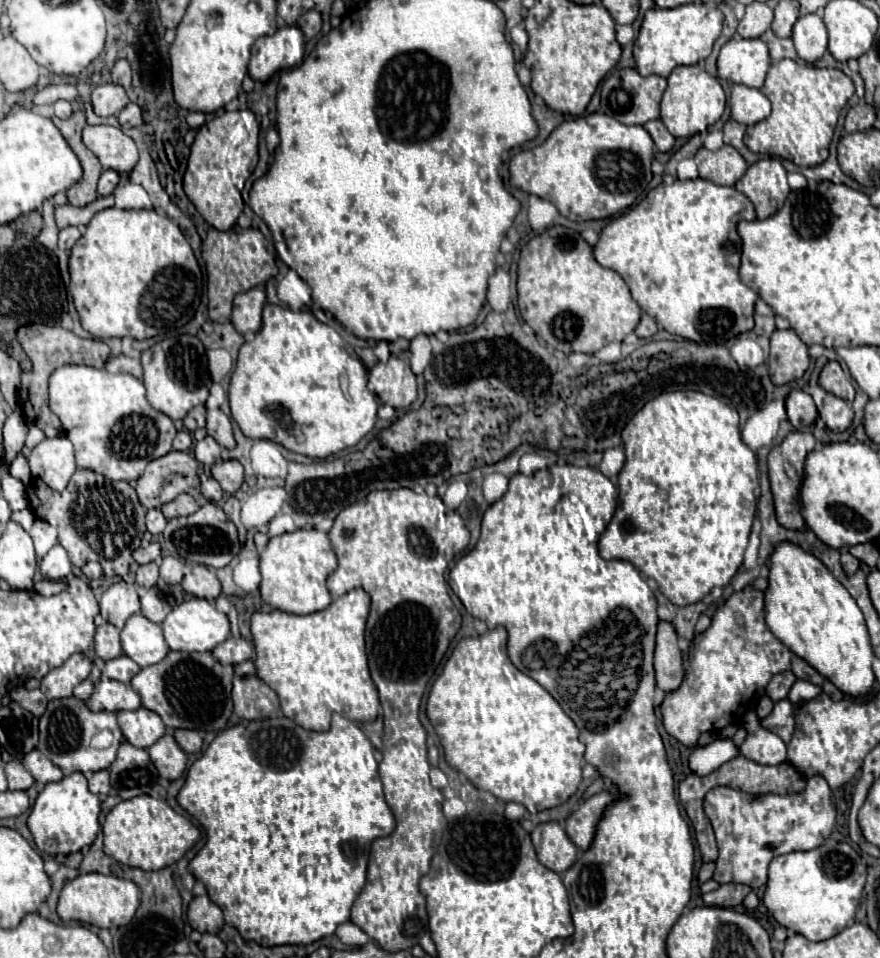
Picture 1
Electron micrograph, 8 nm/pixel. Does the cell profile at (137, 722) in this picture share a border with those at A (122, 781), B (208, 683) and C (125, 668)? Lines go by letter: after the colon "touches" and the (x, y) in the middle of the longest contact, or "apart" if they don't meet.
A: touches (133, 744)
B: touches (157, 715)
C: apart

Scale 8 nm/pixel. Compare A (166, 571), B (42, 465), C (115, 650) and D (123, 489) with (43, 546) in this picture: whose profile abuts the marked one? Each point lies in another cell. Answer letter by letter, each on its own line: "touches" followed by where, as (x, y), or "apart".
A: apart
B: apart
C: apart
D: touches (51, 525)

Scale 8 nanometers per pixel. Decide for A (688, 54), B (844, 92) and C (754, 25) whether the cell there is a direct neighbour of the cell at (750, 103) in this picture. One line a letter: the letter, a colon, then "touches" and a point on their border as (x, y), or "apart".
A: apart
B: touches (770, 108)
C: apart

